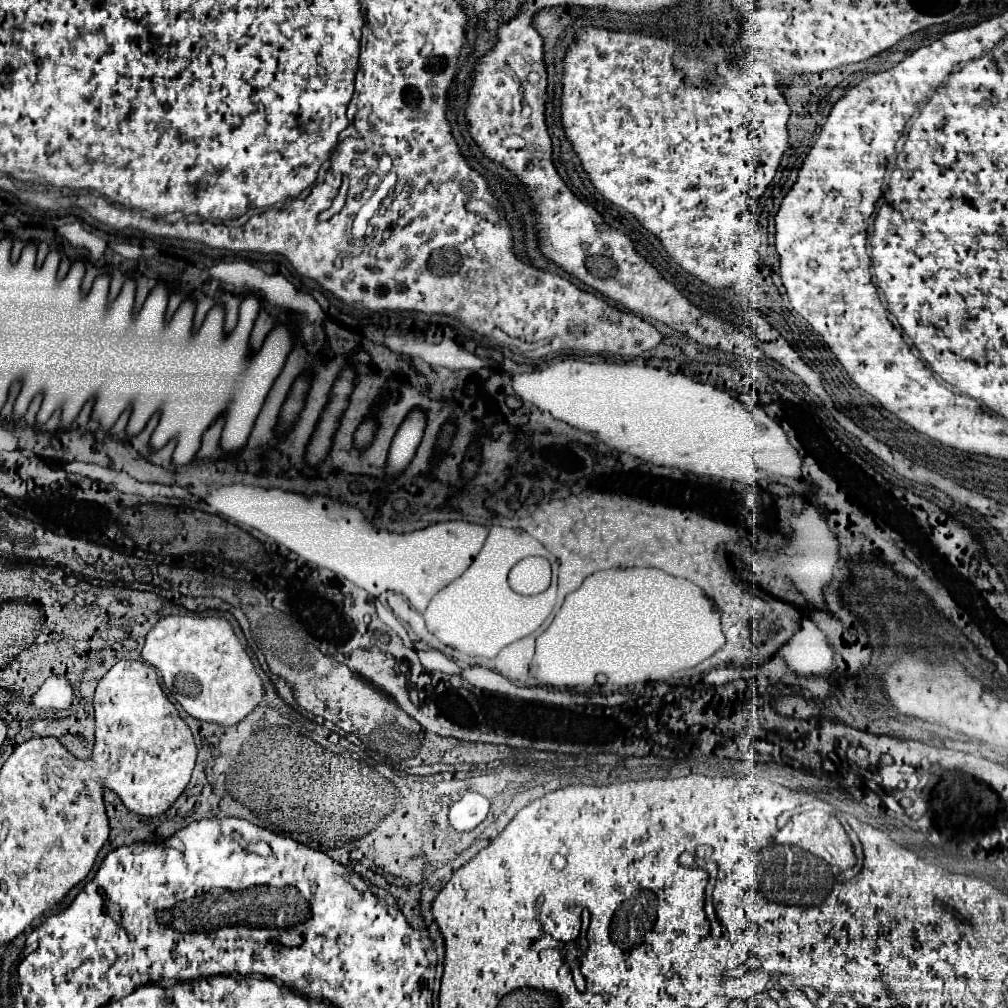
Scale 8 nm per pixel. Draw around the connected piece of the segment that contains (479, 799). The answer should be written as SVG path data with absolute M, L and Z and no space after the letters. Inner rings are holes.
M477 792L465 794L449 810L449 824L457 832L467 832L477 828L489 812L489 800Z

